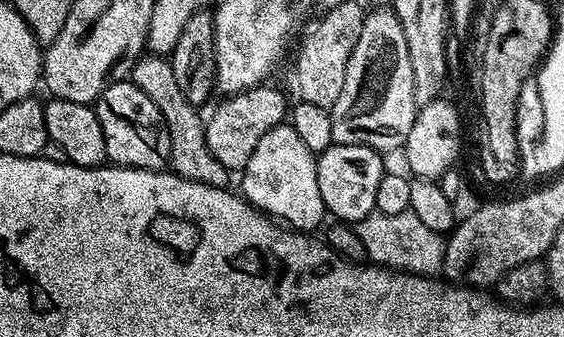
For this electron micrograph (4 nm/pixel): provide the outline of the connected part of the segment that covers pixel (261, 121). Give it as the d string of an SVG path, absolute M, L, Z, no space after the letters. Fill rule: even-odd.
M271 84L249 86L244 92L221 99L222 103L205 119L208 148L220 164L231 172L241 172L252 157L260 139L272 128L283 125L288 118L288 101Z

